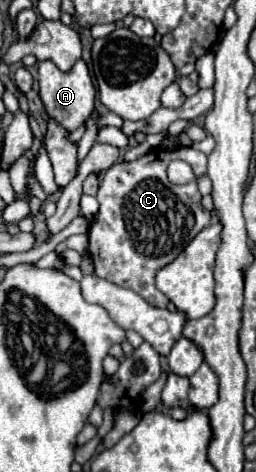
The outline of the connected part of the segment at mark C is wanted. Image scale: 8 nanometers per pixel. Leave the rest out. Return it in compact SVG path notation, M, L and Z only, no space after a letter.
M182 145L150 151L136 161L120 161L102 175L98 189L100 211L88 229L88 253L94 261L96 275L136 291L156 307L166 307L170 303L168 297L154 285L156 271L174 261L182 249L210 225L212 217L210 211L204 211L200 205L202 197L196 181L186 185L172 185L168 181L166 167L174 159L186 161L196 175L206 173L208 157L194 147Z

